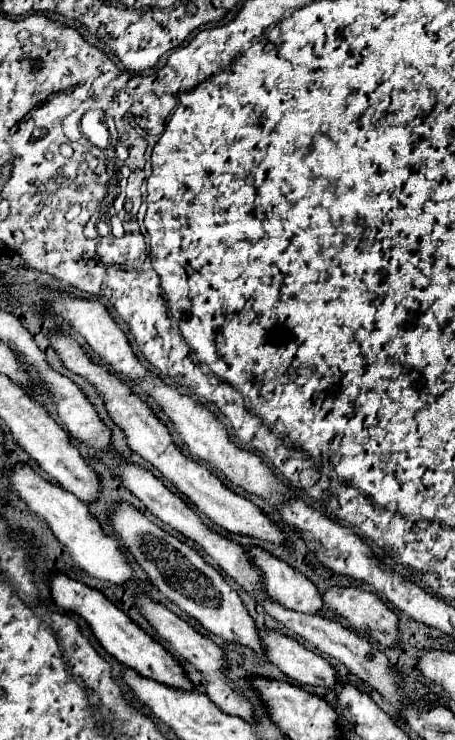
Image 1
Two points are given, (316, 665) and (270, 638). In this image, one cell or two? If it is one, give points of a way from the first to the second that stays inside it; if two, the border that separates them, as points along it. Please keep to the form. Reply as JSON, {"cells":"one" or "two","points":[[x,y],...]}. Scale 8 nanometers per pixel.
{"cells":"one","points":[[292,661]]}

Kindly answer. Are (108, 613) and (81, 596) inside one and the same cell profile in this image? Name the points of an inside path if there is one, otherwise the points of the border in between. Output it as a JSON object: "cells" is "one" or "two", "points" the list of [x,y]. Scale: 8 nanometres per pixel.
{"cells":"one","points":[[85,591]]}

